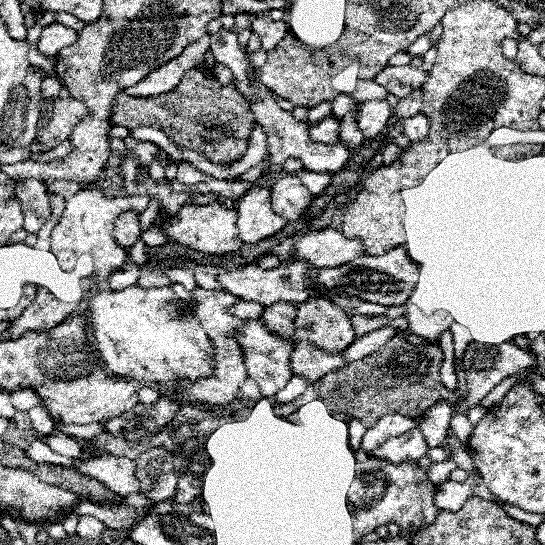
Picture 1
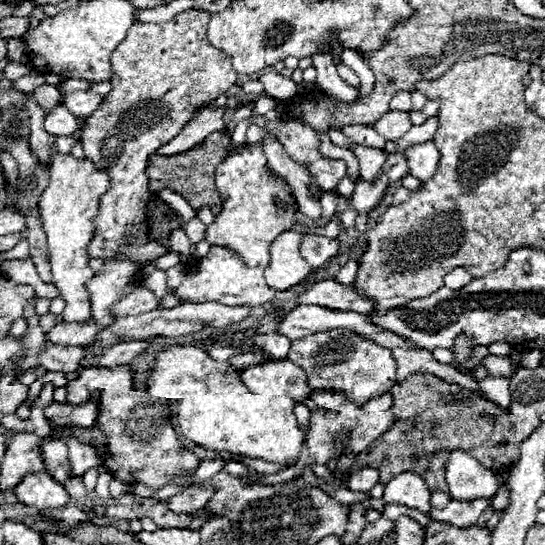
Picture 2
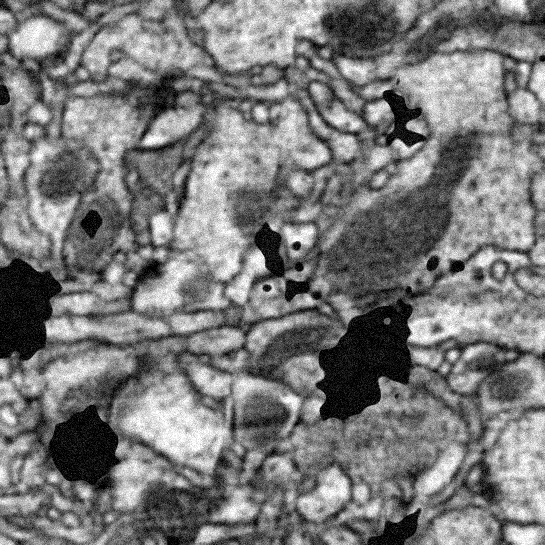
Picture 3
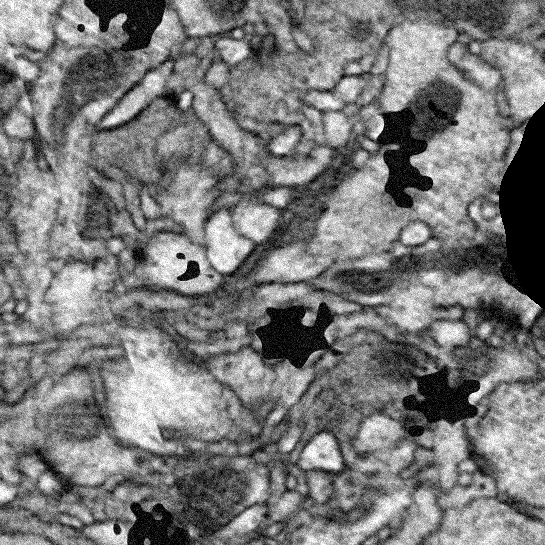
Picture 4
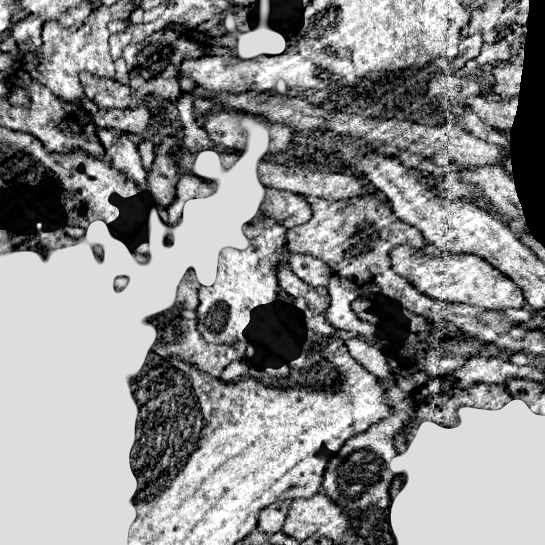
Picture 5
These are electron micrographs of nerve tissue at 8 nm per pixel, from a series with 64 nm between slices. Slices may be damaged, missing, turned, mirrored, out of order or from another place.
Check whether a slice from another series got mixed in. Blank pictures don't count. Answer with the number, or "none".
5

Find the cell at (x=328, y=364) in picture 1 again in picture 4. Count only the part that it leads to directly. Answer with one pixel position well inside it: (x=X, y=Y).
(x=288, y=385)

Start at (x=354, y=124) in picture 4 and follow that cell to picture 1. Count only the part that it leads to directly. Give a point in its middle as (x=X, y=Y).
(x=413, y=103)

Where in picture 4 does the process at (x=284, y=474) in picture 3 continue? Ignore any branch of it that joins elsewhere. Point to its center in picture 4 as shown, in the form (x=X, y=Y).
(x=291, y=439)

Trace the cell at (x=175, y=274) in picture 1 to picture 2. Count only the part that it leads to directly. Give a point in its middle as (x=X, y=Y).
(x=278, y=345)

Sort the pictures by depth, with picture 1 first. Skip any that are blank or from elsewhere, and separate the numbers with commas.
1, 4, 2, 3

